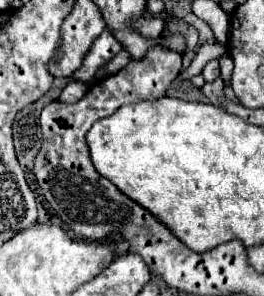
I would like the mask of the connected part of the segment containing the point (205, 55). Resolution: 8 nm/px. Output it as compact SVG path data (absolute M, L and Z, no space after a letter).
M211 40L211 42L207 42L207 44L203 44L203 46L199 48L199 52L197 52L195 60L191 62L189 70L187 70L187 72L183 72L183 74L179 76L179 80L185 80L185 78L191 78L191 76L199 74L199 72L203 70L203 66L205 66L209 60L215 60L215 58L217 58L217 56L221 56L223 52L227 52L227 50L225 50L225 46L217 44L215 40Z

